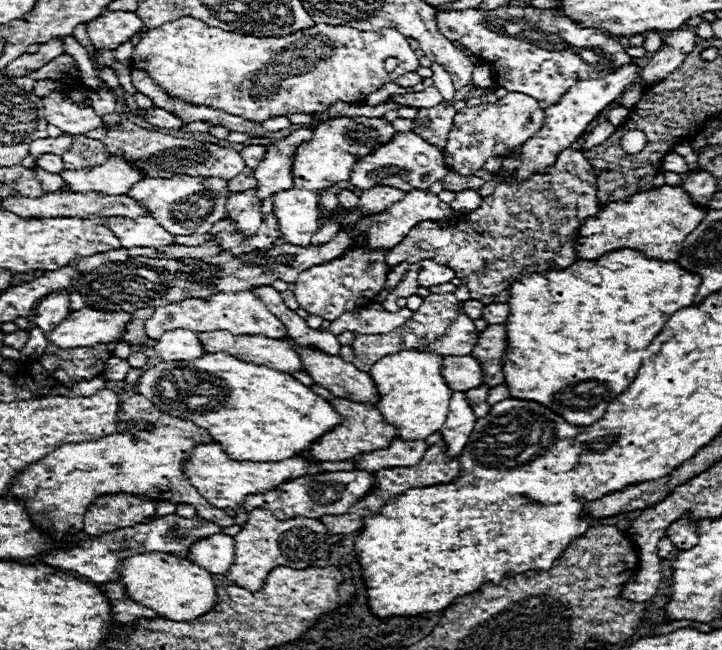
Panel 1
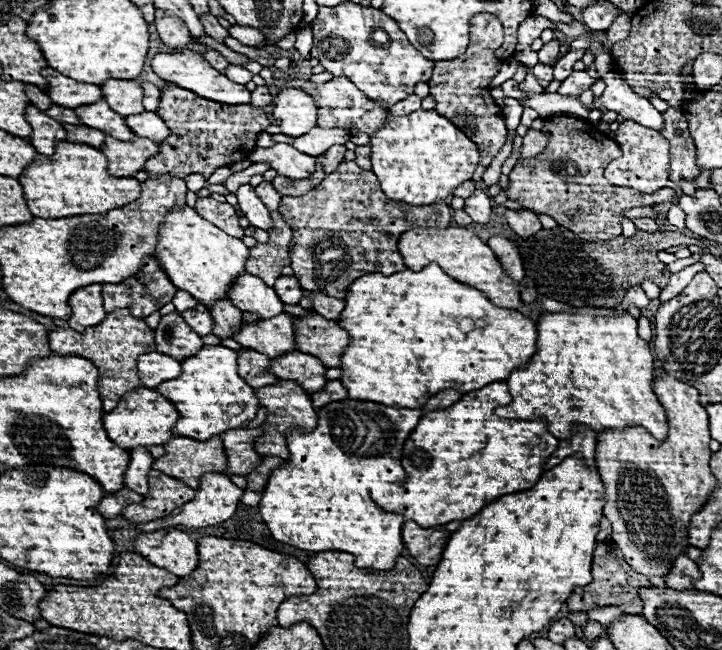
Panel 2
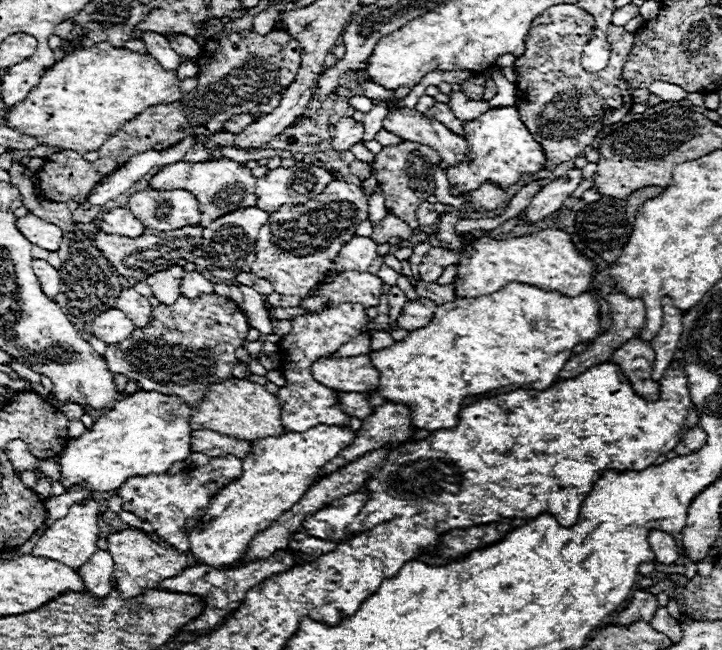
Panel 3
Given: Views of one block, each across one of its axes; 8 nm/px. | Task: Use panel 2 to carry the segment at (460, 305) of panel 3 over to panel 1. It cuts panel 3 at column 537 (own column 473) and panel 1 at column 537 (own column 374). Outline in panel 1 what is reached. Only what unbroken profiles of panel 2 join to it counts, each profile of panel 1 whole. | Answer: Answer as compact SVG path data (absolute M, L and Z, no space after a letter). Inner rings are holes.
M616 250L616 252L608 252L604 256L600 256L598 260L576 260L572 266L564 268L564 270L548 270L548 272L536 272L536 274L526 274L518 280L514 280L510 284L510 298L508 298L508 306L510 306L510 322L506 322L506 340L508 340L508 348L506 348L506 358L502 360L502 372L504 372L504 384L510 392L510 398L518 398L518 400L534 400L544 404L546 408L554 410L558 416L562 416L566 422L576 424L576 426L588 426L594 424L598 418L602 418L602 414L606 412L606 404L610 400L614 400L618 394L622 394L630 382L634 380L634 376L638 374L638 368L642 364L642 356L640 352L646 350L646 346L660 334L662 326L666 324L666 320L680 308L688 308L694 302L696 290L700 286L700 278L696 274L690 274L686 270L682 270L680 266L676 266L674 262L662 262L662 260L652 260L646 258L642 252L638 250Z

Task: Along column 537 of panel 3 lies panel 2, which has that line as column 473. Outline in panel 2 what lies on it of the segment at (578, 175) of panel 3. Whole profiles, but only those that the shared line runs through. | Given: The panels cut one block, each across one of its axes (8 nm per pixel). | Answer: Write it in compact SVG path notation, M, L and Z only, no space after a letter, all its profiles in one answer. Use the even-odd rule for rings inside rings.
M476 190L470 198L466 198L466 208L464 208L470 218L476 224L488 224L490 216L492 216L492 204L490 204L490 196L486 196L482 190Z

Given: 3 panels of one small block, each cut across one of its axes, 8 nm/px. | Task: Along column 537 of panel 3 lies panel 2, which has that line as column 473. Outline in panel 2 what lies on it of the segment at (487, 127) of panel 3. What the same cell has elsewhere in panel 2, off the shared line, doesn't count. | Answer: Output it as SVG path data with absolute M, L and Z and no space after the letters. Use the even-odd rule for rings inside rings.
M418 108L416 112L406 116L390 116L388 122L384 124L384 130L372 134L370 146L372 146L372 172L378 176L384 194L390 200L406 202L410 206L430 206L438 200L448 200L454 188L458 188L466 180L472 180L472 174L480 160L478 146L460 128L456 128L448 118L440 116L436 110L424 108Z

